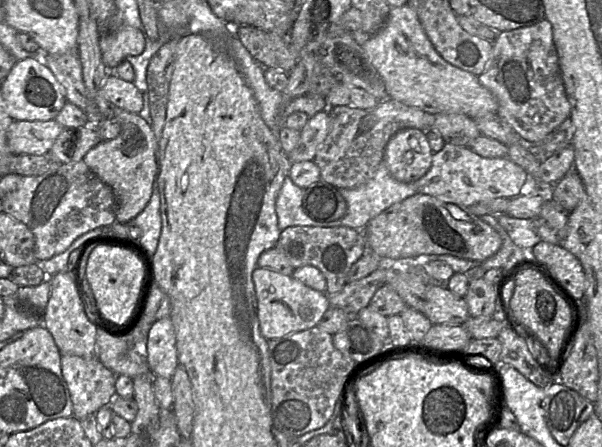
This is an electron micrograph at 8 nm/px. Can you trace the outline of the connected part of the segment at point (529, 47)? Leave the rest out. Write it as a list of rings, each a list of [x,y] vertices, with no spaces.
[[[543,19],[529,27],[500,32],[492,46],[490,60],[484,72],[477,77],[478,81],[495,96],[498,102],[498,118],[509,125],[525,144],[536,144],[570,118],[571,114],[553,40],[552,26]]]

